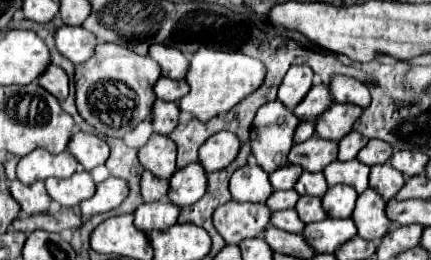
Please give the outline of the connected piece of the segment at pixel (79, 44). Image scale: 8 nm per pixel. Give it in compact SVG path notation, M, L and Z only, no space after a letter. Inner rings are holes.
M61 26L55 32L55 42L57 50L73 64L87 62L95 54L97 46L97 38L91 32L87 32L85 28L69 28L69 26Z

